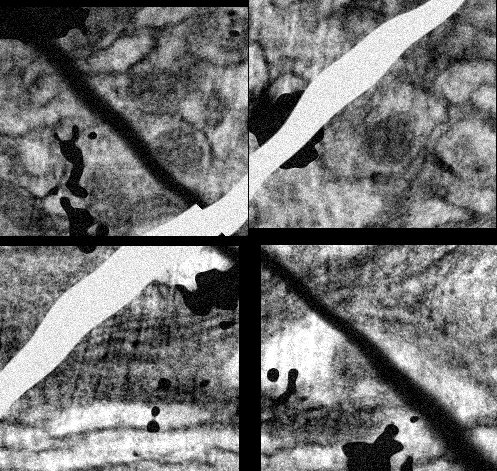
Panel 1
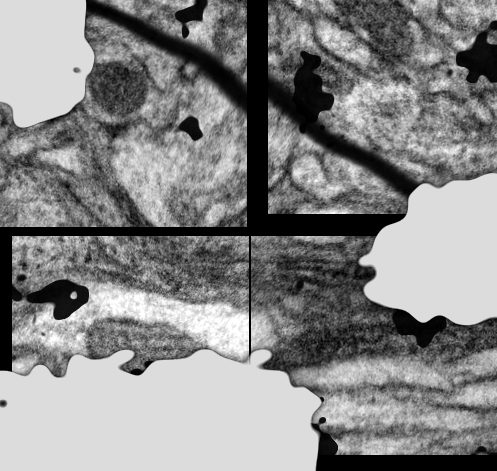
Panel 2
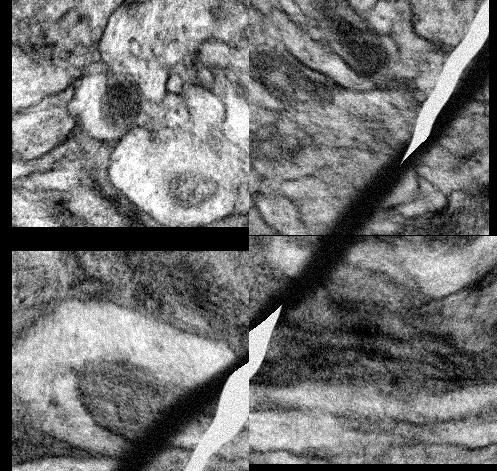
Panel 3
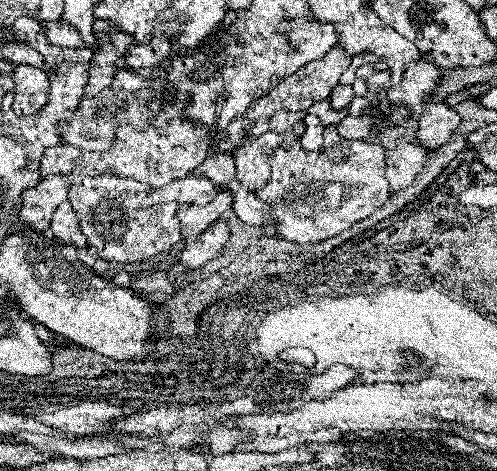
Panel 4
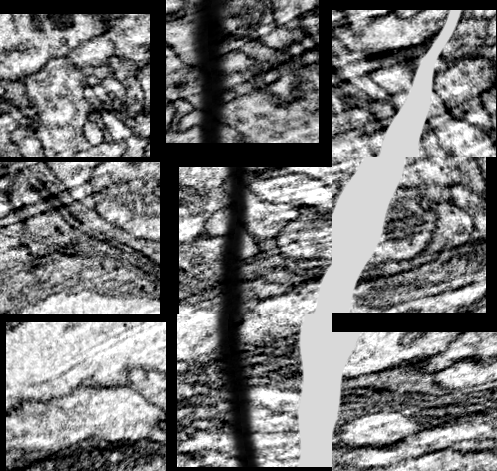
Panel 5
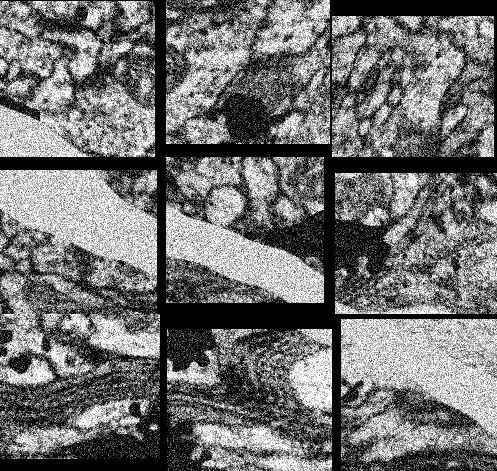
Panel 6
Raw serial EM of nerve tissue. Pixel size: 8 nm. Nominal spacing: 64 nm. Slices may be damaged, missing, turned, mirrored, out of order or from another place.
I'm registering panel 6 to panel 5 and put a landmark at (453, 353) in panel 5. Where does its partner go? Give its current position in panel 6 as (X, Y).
(37, 339)

